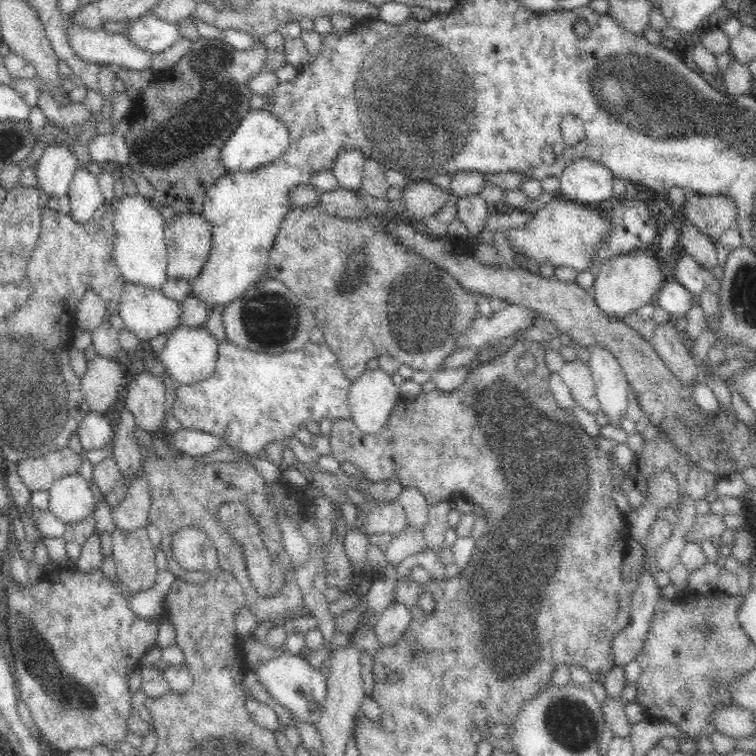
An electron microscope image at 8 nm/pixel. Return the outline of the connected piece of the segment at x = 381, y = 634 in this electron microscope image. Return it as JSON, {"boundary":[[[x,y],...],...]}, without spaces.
{"boundary":[[[389,605],[380,613],[373,624],[376,642],[378,642],[377,650],[396,642],[405,631],[409,620],[410,611],[402,605],[396,607]]]}

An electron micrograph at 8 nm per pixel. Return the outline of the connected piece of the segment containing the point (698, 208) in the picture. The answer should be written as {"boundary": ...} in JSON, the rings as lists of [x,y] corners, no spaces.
{"boundary":[[[685,191],[680,218],[689,220],[691,226],[704,233],[710,240],[717,238],[736,221],[734,201],[718,194],[700,194]]]}

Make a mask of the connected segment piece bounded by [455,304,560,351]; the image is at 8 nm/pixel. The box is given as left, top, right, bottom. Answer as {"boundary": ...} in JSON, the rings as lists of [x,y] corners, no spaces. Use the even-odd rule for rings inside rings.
{"boundary":[[[514,304],[508,305],[505,309],[498,309],[491,319],[479,315],[472,322],[472,326],[462,336],[458,336],[455,348],[472,347],[472,349],[479,349],[482,345],[487,345],[500,337],[514,335],[519,331],[527,331],[534,326],[546,330],[551,348],[558,351],[558,346],[560,346],[558,330],[554,326],[550,326],[546,320],[541,320],[541,316],[536,311]]]}

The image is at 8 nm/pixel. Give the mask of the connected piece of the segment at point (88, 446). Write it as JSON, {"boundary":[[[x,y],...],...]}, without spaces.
{"boundary":[[[90,411],[77,424],[76,436],[82,445],[84,452],[102,449],[113,438],[113,425],[108,414],[100,414]]]}

